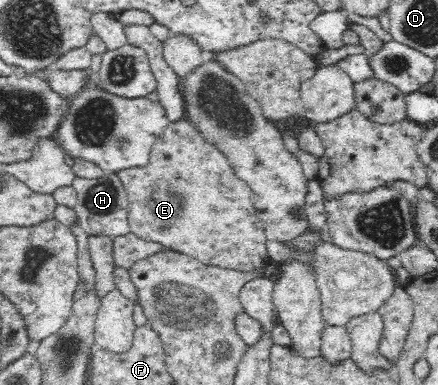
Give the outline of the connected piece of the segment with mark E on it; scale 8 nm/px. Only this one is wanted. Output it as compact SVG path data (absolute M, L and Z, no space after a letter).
M187 119L170 122L158 135L148 164L117 173L127 193L127 221L132 234L167 249L194 257L198 262L240 272L253 272L271 262L268 258L265 224L254 209L248 184L234 175L229 160Z

